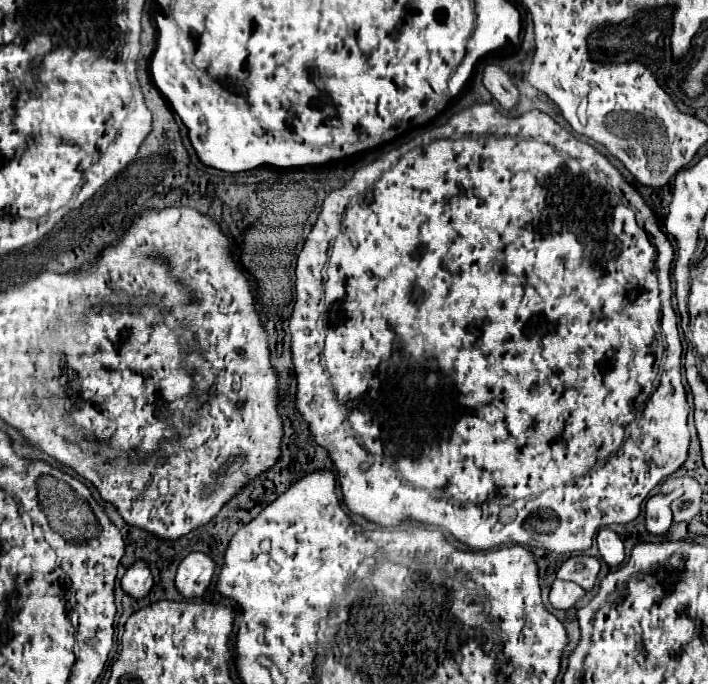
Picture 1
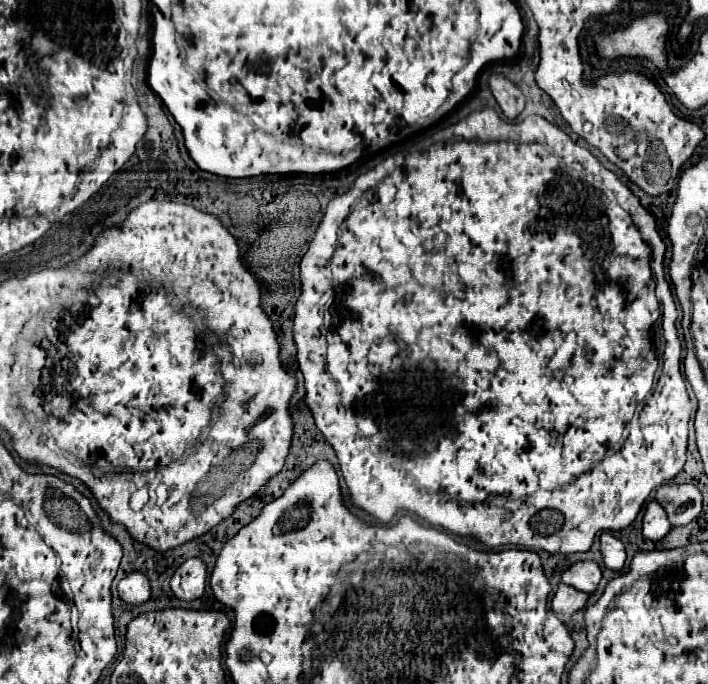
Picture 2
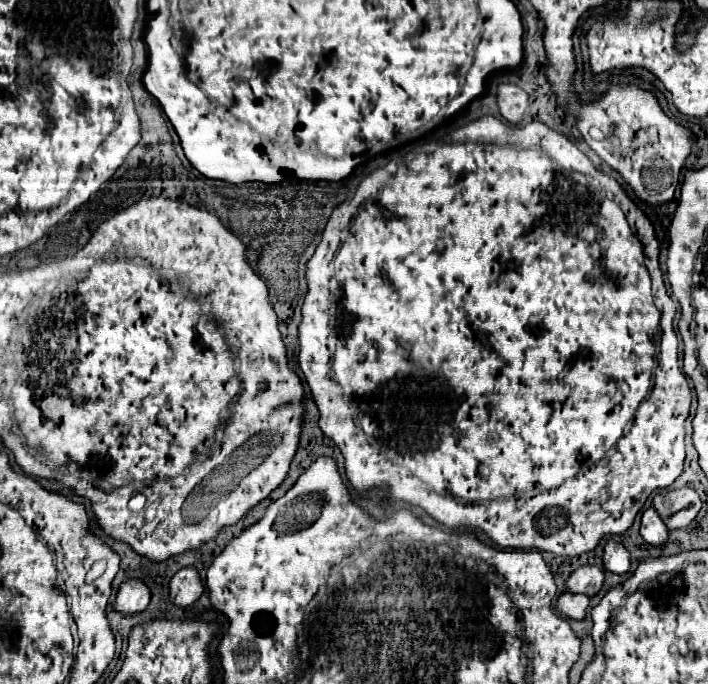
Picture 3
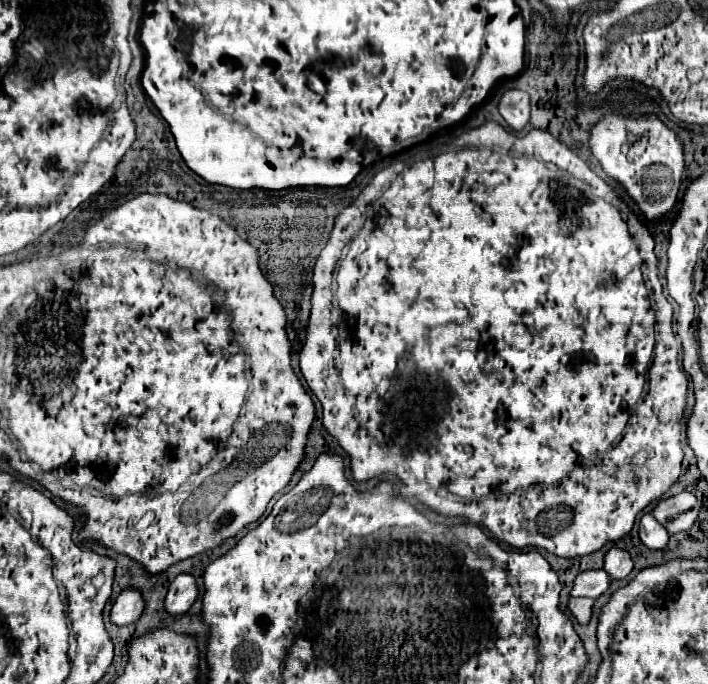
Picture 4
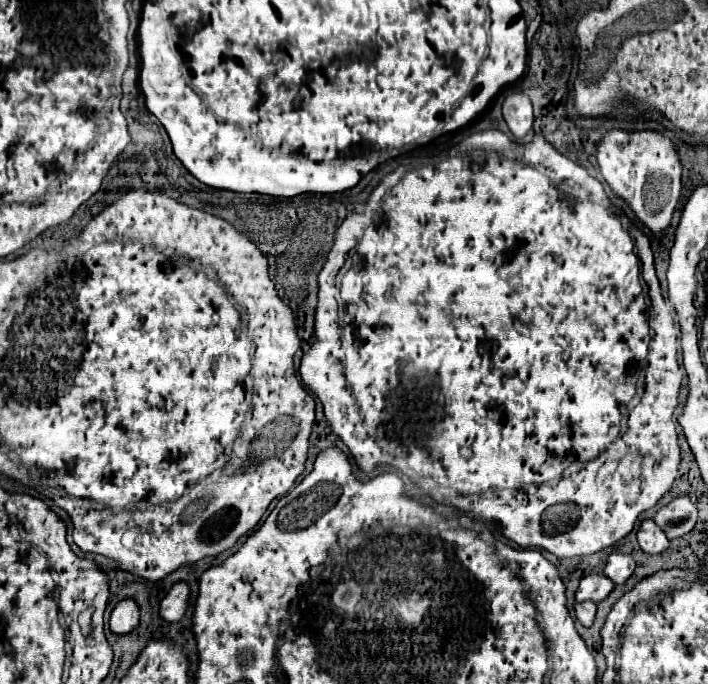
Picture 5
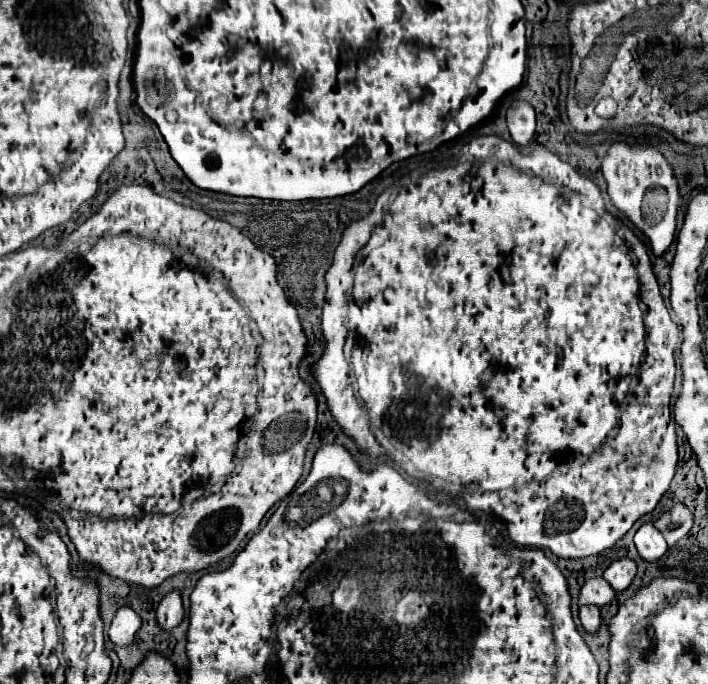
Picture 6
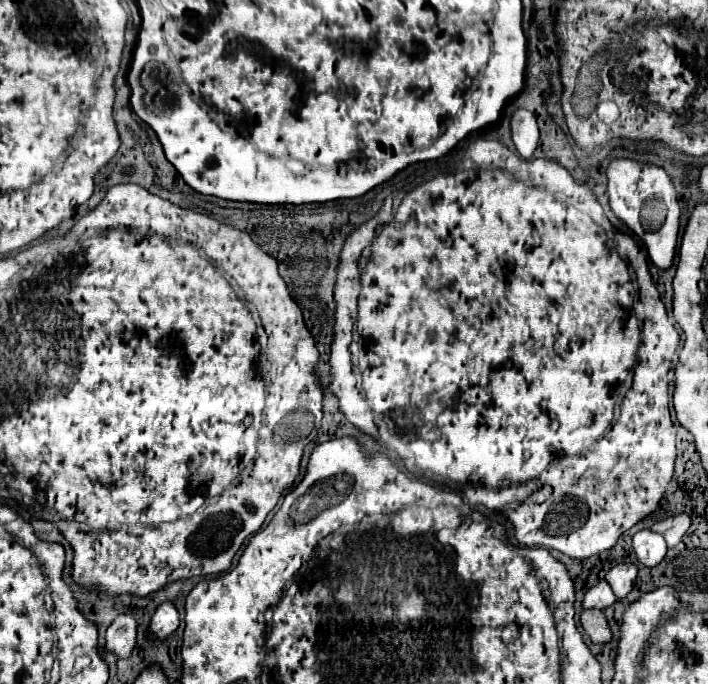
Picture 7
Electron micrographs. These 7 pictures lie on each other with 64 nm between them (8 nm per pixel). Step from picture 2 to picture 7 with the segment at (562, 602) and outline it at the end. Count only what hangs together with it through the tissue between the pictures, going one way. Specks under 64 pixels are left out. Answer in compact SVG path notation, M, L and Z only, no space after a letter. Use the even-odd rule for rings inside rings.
M584 610L580 620L584 626L584 632L590 636L594 644L608 644L612 640L612 630L602 610Z

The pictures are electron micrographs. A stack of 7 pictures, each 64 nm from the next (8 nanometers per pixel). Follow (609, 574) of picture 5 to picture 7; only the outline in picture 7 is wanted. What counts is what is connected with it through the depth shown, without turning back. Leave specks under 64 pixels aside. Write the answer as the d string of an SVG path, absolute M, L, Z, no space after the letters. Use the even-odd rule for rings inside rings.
M618 564L606 574L606 582L612 586L616 600L626 600L636 582L636 566L634 564Z

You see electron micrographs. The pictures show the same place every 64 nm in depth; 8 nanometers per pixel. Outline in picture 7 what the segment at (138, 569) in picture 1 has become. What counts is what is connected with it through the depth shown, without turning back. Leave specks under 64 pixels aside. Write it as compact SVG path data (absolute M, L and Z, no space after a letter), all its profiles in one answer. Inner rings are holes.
M120 614L106 630L104 648L118 658L128 658L136 644L136 620L130 614Z

